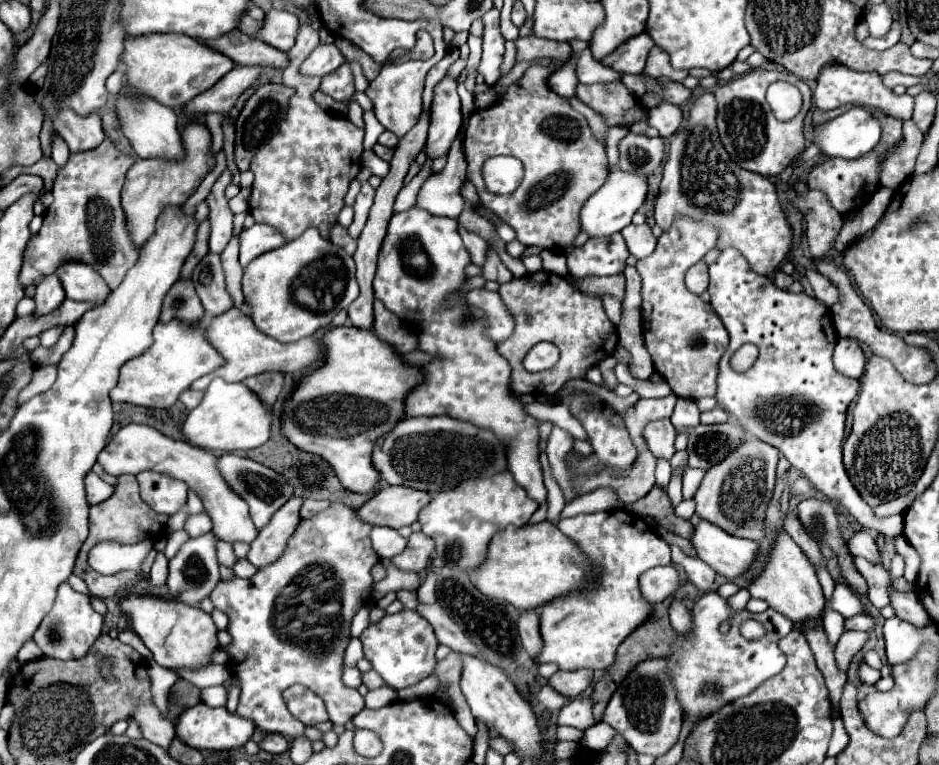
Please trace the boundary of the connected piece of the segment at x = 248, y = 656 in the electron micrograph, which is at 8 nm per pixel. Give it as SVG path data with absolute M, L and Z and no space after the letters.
M332 503L320 515L300 521L284 555L276 563L258 569L252 579L234 577L226 583L220 581L210 593L214 607L224 611L230 619L228 633L232 641L222 649L230 655L230 671L240 685L236 715L250 719L256 729L284 735L290 741L306 737L306 727L300 721L294 721L282 701L282 691L294 683L302 683L324 699L333 724L345 725L341 715L349 721L365 708L364 697L342 683L342 667L344 651L350 641L350 621L366 605L372 591L370 569L380 561L370 545L370 529L370 525L358 521L354 509L344 503Z

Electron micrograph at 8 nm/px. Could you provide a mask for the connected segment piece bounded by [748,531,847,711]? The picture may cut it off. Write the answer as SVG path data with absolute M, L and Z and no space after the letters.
M782 531L778 535L778 541L776 541L776 545L774 545L774 549L770 553L770 561L768 561L764 573L748 587L748 591L750 591L752 597L766 601L770 609L774 609L780 615L784 615L786 619L790 619L796 629L800 627L800 633L806 637L806 641L808 641L808 645L810 645L810 649L814 653L816 665L822 671L822 677L826 681L832 707L835 711L838 711L844 683L847 682L847 674L836 667L834 647L830 645L824 627L820 623L814 623L814 619L818 619L822 615L822 607L824 607L824 595L822 595L822 587L818 583L816 571L812 569L812 565L808 563L806 555L800 551L800 547L792 541L792 537L788 533Z

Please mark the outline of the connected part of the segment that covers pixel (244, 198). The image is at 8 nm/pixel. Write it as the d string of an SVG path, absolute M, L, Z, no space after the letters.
M242 189L234 199L230 199L230 209L232 209L232 213L248 211L248 195L250 195L250 189Z

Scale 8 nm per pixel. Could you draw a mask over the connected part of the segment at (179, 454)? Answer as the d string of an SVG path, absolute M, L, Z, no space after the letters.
M130 423L126 427L122 427L110 439L110 443L102 449L102 453L98 455L98 463L102 465L102 469L108 475L114 475L114 477L120 477L126 473L138 475L142 471L156 471L156 473L168 475L172 479L184 481L202 499L204 509L214 523L214 533L222 541L252 543L254 537L258 535L258 531L248 515L248 503L240 495L236 495L232 491L232 487L226 483L226 479L222 477L222 473L218 469L218 459L210 451L196 451L194 447L188 447L184 441L162 435L154 427Z

